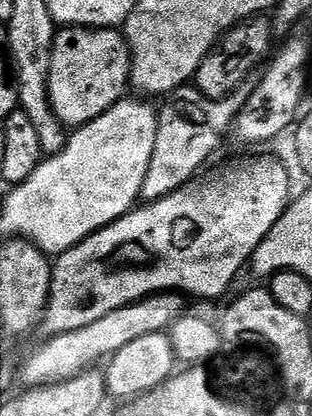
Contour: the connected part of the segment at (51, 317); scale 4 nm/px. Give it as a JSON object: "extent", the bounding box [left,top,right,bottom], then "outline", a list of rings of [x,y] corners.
{"extent":[43,156,289,337],"outline":[[[253,156],[250,160],[225,164],[208,172],[198,175],[162,200],[134,207],[133,211],[88,236],[82,244],[76,244],[56,257],[52,265],[49,301],[43,313],[46,337],[91,326],[91,322],[99,322],[99,318],[111,314],[111,310],[119,310],[159,292],[217,300],[232,286],[241,267],[252,261],[259,242],[271,234],[271,226],[275,226],[289,209],[289,172],[284,162],[273,156]]]}

